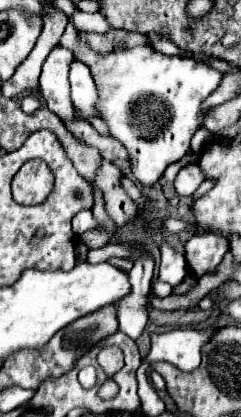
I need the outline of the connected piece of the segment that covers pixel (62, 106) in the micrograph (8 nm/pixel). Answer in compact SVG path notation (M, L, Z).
M55 46L45 64L41 74L41 94L47 100L51 112L55 112L61 120L73 118L73 102L69 96L69 64L73 54L63 50L63 46Z

